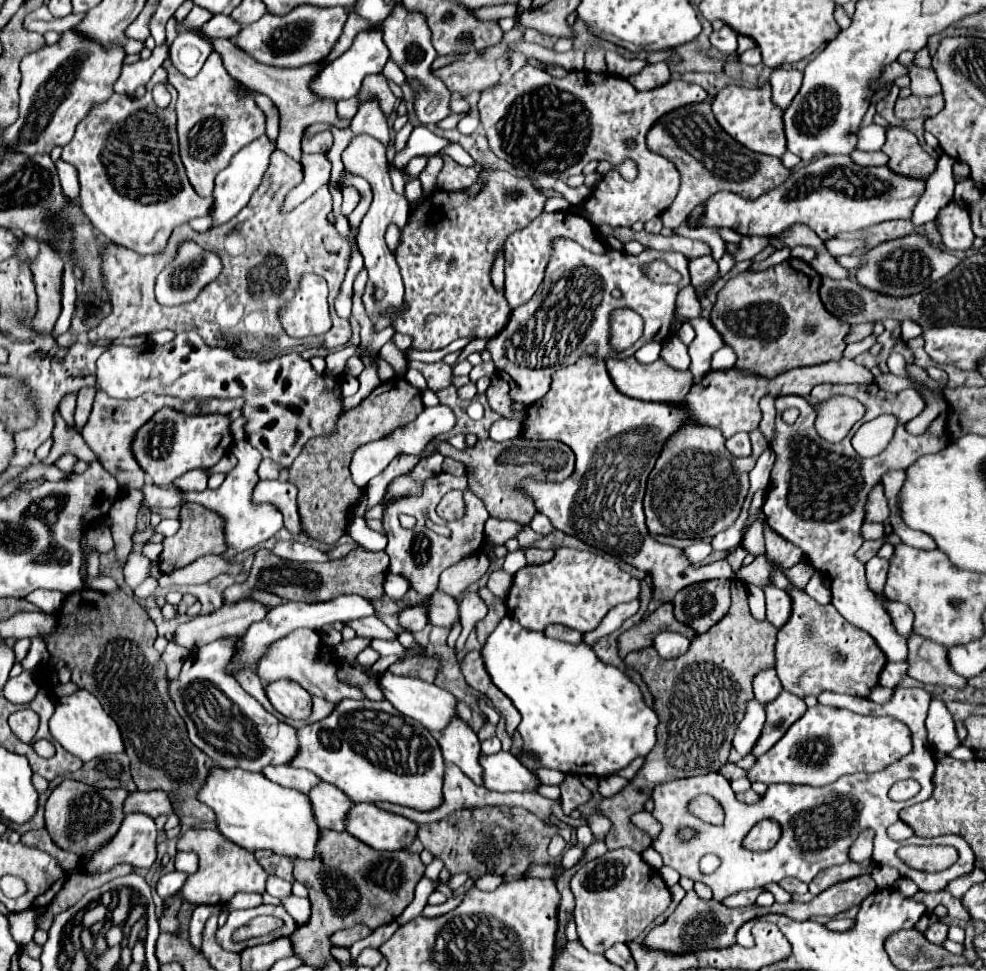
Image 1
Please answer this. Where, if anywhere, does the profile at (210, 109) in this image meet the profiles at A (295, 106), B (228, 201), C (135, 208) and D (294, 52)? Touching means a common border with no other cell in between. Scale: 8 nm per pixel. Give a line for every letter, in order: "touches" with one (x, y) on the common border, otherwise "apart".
A: touches (225, 66)
B: touches (231, 160)
C: touches (178, 145)
D: apart

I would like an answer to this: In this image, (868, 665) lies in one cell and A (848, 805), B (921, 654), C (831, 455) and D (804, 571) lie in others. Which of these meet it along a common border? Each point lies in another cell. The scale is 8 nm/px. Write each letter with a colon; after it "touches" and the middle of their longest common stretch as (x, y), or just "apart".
A: touches (842, 693)
B: apart
C: touches (862, 630)
D: touches (798, 587)

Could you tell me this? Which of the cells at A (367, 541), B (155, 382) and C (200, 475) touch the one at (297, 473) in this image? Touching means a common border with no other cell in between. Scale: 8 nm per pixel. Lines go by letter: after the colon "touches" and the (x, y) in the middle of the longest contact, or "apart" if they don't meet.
A: touches (348, 524)
B: touches (314, 437)
C: apart

